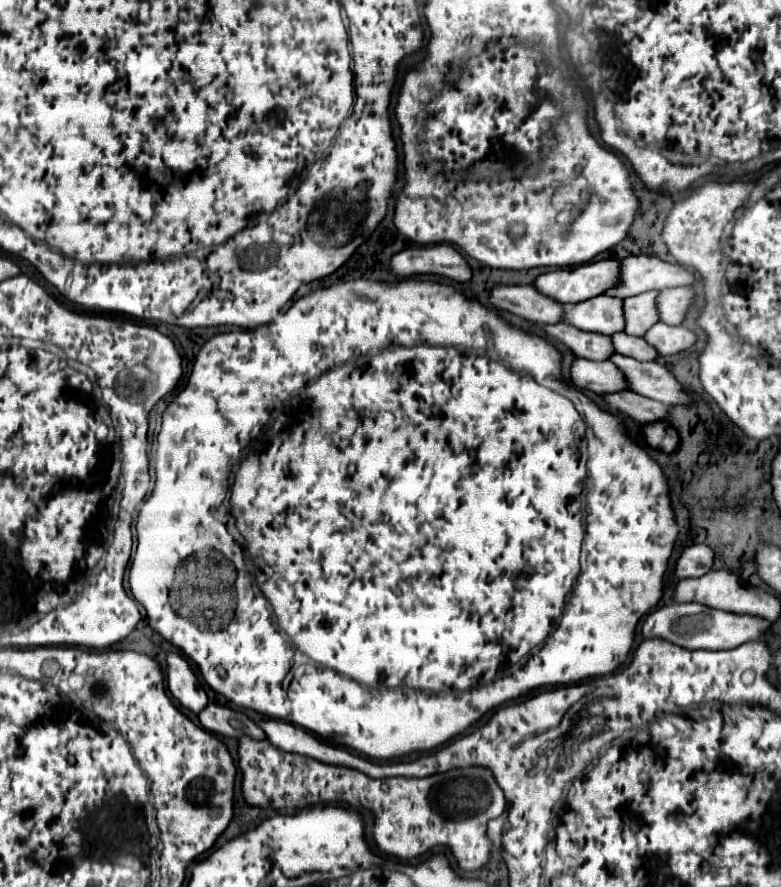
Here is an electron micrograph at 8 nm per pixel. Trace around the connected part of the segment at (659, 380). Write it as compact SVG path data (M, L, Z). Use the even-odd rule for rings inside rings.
M614 354L610 358L624 374L630 384L630 390L658 400L666 406L678 406L678 404L692 404L692 396L680 388L678 380L670 370L666 370L658 362L638 362L622 354Z

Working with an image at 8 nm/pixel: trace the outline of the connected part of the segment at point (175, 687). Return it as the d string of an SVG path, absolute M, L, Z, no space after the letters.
M168 654L168 688L180 706L194 714L200 714L200 710L208 706L208 696L200 688L198 678L190 670L188 662L178 654Z

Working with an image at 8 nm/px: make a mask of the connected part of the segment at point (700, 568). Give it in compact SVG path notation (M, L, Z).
M704 544L690 546L678 558L676 576L678 578L698 578L698 576L704 576L706 572L710 572L712 562L714 562L712 548L708 548Z

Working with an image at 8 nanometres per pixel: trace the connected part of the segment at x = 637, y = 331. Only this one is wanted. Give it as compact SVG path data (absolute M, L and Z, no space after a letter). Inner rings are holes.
M644 292L624 300L626 334L644 336L656 322L660 322L660 314L656 310L656 294L658 292Z

